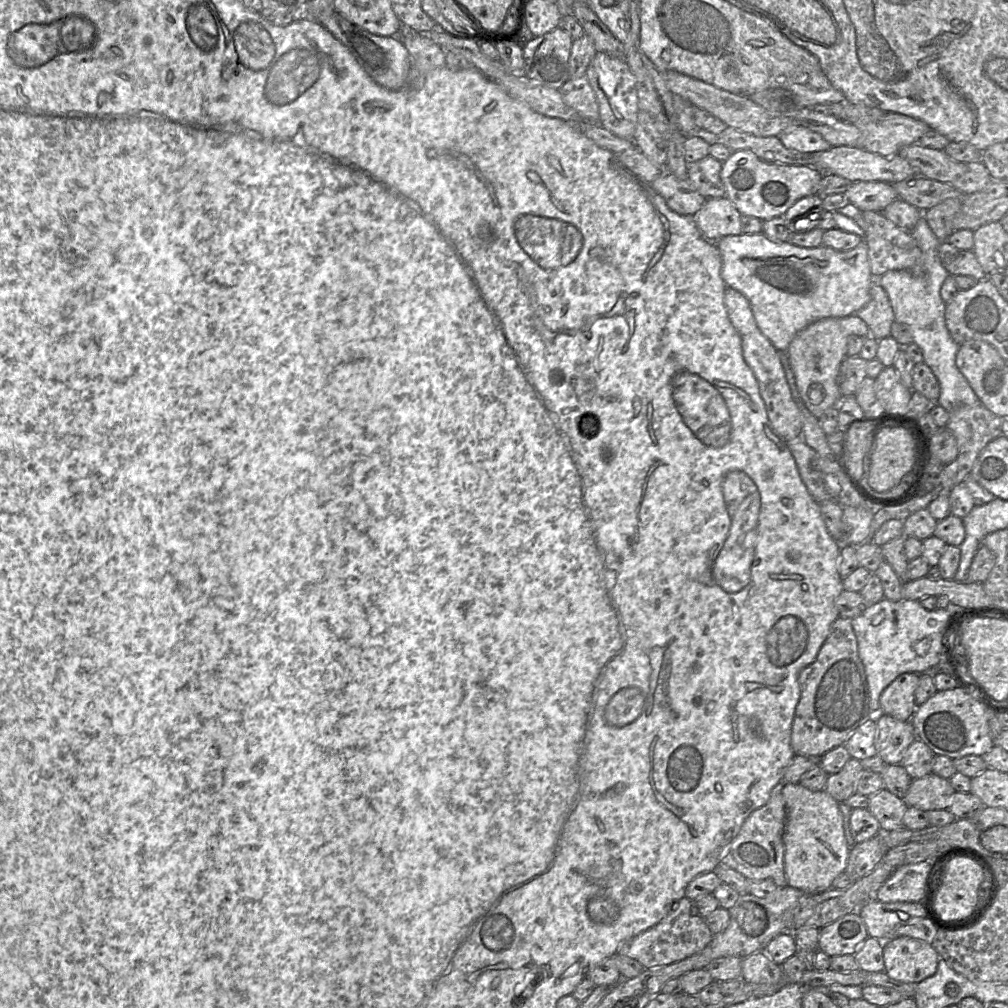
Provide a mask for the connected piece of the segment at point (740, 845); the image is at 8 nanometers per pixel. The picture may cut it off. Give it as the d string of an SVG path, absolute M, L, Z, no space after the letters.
M780 783L772 789L768 802L753 811L744 821L722 858L721 865L739 872L749 881L771 880L779 888L787 886L783 843L785 825L786 806L783 798L783 783Z

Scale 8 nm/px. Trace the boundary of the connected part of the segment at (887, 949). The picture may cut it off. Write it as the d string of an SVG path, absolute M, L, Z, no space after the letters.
M895 936L883 941L884 972L901 982L918 984L932 976L939 958L932 944L923 940Z

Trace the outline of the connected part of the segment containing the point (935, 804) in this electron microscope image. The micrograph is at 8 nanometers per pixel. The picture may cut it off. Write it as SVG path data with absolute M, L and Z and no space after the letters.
M932 772L922 778L913 779L903 800L907 807L924 812L948 810L954 794L950 781Z

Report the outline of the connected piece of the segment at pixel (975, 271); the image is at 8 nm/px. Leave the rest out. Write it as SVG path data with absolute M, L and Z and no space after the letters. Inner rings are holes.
M942 241L939 245L939 258L951 276L971 276L979 281L988 277L972 250L960 250Z

